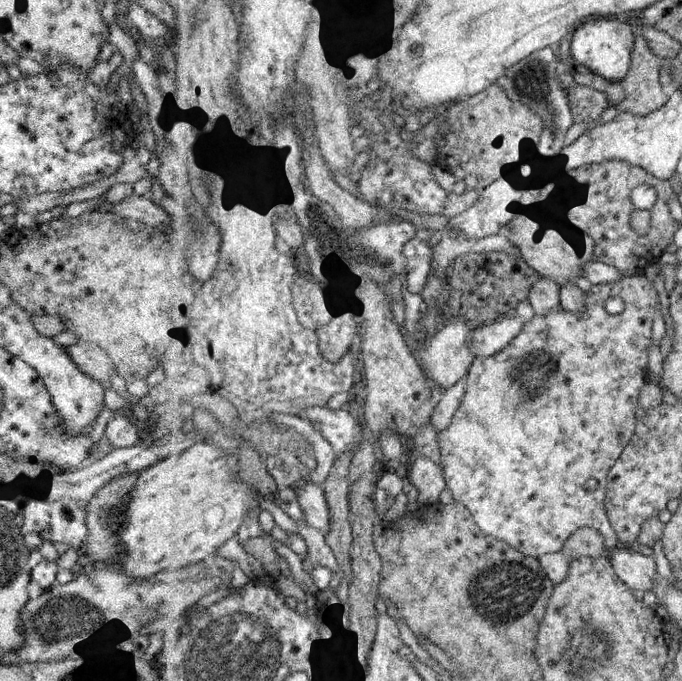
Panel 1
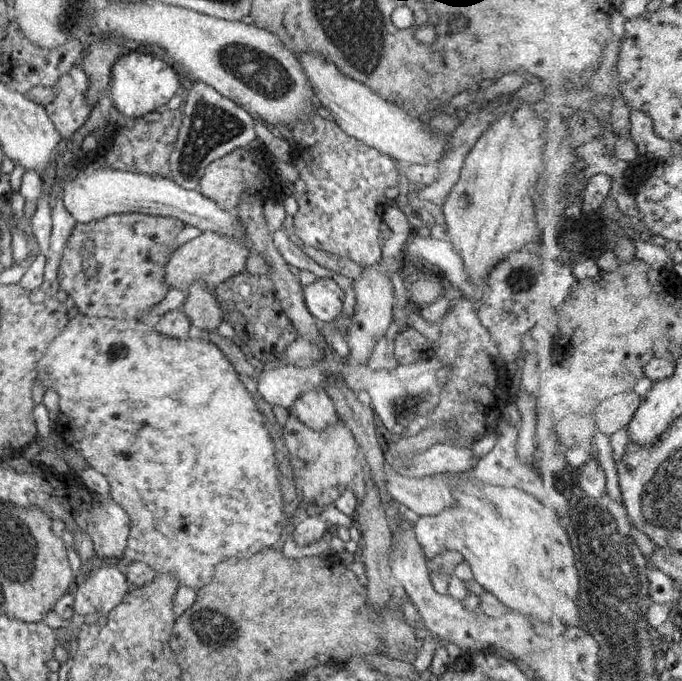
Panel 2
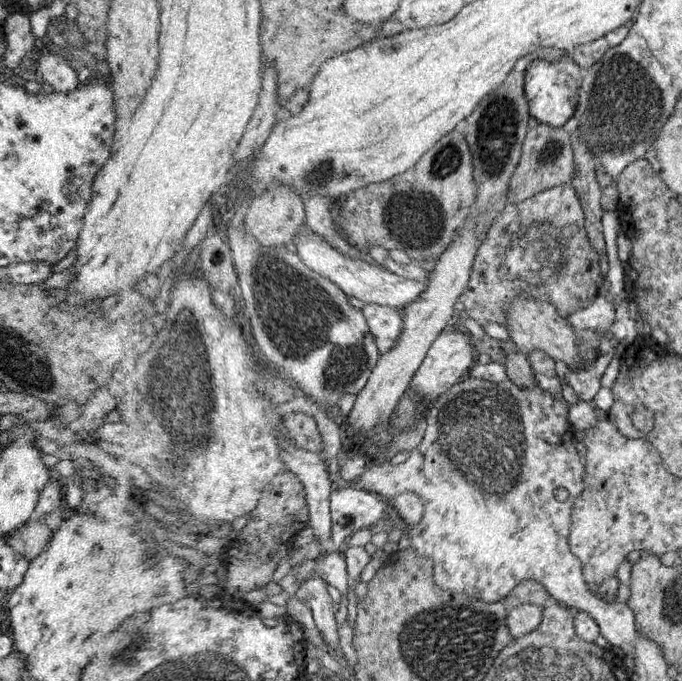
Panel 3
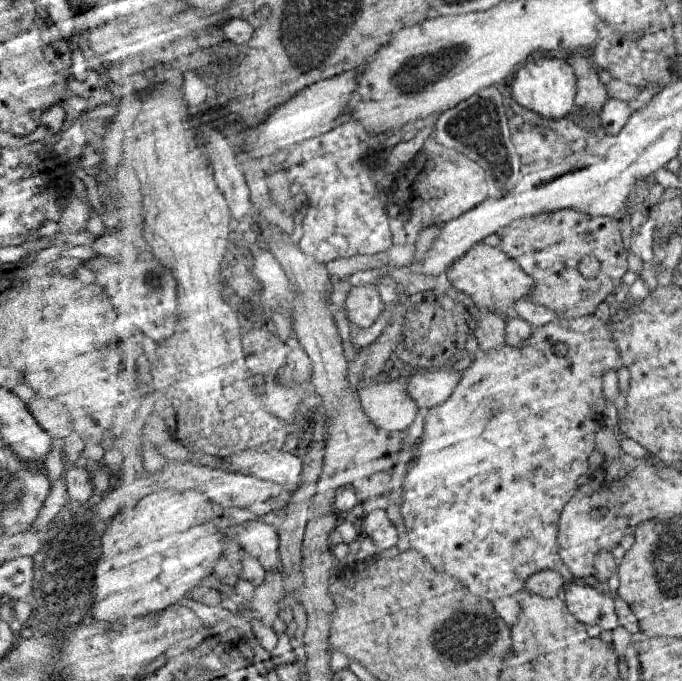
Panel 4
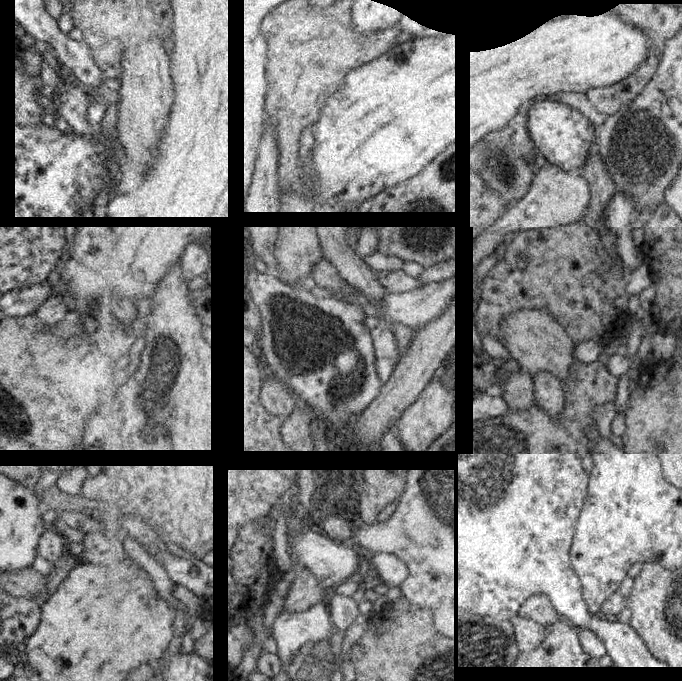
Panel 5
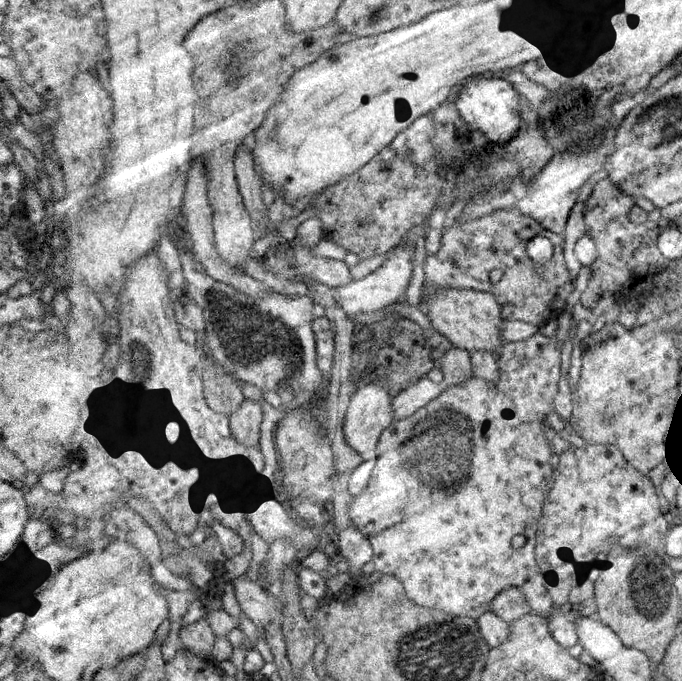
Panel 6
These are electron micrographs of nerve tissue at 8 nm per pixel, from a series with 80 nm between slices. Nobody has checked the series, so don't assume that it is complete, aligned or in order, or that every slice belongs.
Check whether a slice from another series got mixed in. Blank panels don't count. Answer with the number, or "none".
none

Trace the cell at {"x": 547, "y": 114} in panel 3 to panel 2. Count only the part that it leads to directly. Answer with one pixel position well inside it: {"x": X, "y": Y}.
{"x": 140, "y": 82}

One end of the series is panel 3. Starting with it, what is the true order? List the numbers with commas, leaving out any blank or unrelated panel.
3, 5, 6, 1, 4, 2

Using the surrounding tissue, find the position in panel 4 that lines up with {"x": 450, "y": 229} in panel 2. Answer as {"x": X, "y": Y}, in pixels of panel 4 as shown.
{"x": 224, "y": 226}

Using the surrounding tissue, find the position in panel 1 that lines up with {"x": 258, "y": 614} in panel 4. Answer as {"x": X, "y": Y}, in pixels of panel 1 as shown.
{"x": 301, "y": 565}

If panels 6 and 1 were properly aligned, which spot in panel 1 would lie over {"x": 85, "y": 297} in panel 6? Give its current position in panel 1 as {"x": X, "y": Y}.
{"x": 186, "y": 201}

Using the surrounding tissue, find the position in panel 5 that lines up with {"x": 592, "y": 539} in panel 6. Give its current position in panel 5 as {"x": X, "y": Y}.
{"x": 625, "y": 548}

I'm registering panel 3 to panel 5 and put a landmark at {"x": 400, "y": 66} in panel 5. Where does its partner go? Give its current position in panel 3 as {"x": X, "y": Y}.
{"x": 406, "y": 51}

